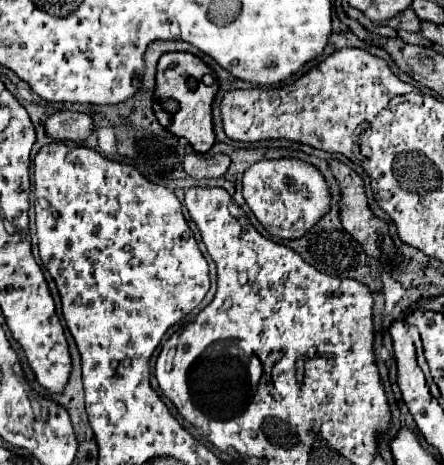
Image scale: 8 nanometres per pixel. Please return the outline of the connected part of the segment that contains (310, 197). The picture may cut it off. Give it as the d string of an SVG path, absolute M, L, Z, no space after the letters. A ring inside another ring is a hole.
M282 158L282 160L262 160L252 164L244 174L244 200L254 212L254 216L262 222L262 226L270 232L270 236L280 238L298 238L304 230L312 228L320 216L328 212L328 192L322 174L300 160ZM296 220L304 220L304 230L294 230Z

